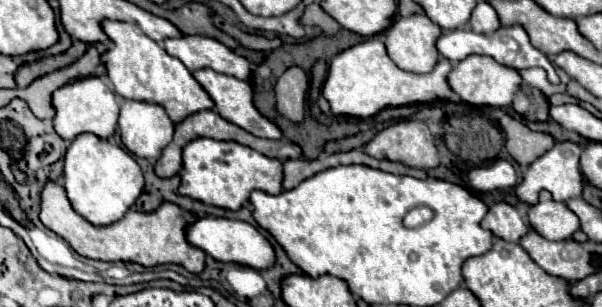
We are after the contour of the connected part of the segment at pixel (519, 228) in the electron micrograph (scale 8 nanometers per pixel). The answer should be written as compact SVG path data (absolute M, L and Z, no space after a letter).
M505 202L493 204L481 224L483 228L491 230L497 238L503 238L507 242L519 242L529 232L529 226L523 222L517 208Z

